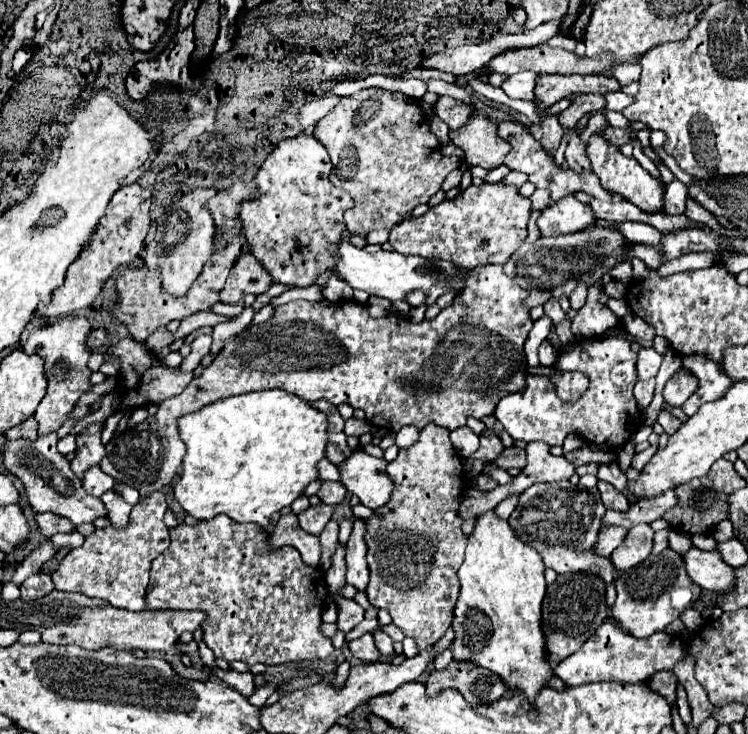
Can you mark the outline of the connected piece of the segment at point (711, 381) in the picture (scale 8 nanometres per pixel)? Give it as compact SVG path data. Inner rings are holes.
M685 355L683 367L691 369L691 373L699 379L697 393L693 397L689 397L689 401L685 401L685 405L683 405L683 413L689 417L695 415L703 403L723 397L727 393L727 389L731 387L729 377L719 373L719 363L713 363L705 355L691 355L691 357Z

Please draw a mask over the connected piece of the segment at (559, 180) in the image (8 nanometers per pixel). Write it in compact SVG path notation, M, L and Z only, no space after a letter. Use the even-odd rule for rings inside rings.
M503 121L499 123L499 137L503 137L505 141L511 143L511 151L507 153L503 165L507 165L511 171L521 171L529 177L529 183L533 183L537 189L549 189L551 193L551 201L559 201L561 197L565 197L567 193L589 193L595 199L613 199L611 193L607 193L601 183L599 177L593 171L585 171L585 173L575 173L573 169L563 169L561 165L555 163L555 159L543 149L543 145L529 133L529 129L525 125L521 125L519 121Z

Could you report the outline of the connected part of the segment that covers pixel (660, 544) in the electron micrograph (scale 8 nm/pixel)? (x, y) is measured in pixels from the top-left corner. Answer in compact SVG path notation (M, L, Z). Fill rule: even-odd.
M670 528L655 533L653 549L652 549L653 554L657 555L659 553L662 553L665 549L669 547L669 543L667 539L669 531Z

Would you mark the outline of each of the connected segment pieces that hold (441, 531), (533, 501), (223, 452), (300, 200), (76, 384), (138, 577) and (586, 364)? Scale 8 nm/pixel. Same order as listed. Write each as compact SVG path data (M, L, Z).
M425 425L417 443L399 449L397 459L387 465L385 473L393 481L391 499L365 521L371 577L367 599L371 605L387 609L393 623L415 639L419 649L427 649L451 627L459 597L457 569L467 543L459 517L459 503L467 483L465 471L449 441L449 429Z
M569 481L563 483L537 483L525 489L519 497L519 505L509 517L509 525L533 549L537 549L543 557L545 567L555 573L575 573L587 571L599 575L605 583L613 583L617 579L617 571L607 557L597 557L593 553L593 543L597 541L597 533L601 529L601 517L605 513L605 505L601 505L597 489L573 487Z
M283 389L255 391L219 399L195 413L183 415L179 419L179 435L187 445L183 473L177 483L179 505L199 521L227 515L235 523L269 525L273 513L291 505L303 489L317 479L315 465L325 457L327 445L327 417Z
M301 133L297 137L283 139L275 147L275 151L269 153L257 177L253 179L257 185L253 199L245 201L241 207L239 221L251 245L251 253L265 265L265 269L269 269L269 273L273 273L275 281L281 281L283 285L309 287L321 273L329 271L329 265L333 265L333 253L329 253L325 245L337 245L341 241L341 231L345 227L343 213L345 209L353 207L353 199L345 189L337 189L331 185L329 173L329 153L313 135Z
M67 315L57 319L51 325L41 327L39 331L33 331L23 345L25 353L35 353L43 357L45 361L45 375L47 375L47 395L43 397L41 405L35 411L35 419L39 421L39 433L51 433L53 429L59 429L73 411L75 401L91 389L89 377L91 371L87 369L87 359L91 355L89 347L85 345L85 339L91 331L91 325L81 315Z
M155 491L133 505L127 529L117 529L113 525L95 529L89 537L85 537L85 543L81 547L69 551L61 567L51 575L55 589L79 591L89 597L105 599L113 607L143 611L151 561L169 547L169 529L163 523L165 511L165 495L161 491Z
M623 331L615 335L603 333L601 337L593 339L575 339L563 349L563 353L559 353L553 369L559 373L581 371L589 377L589 387L581 395L581 399L577 399L575 403L563 403L557 397L555 385L549 375L527 375L525 389L503 397L497 403L493 415L503 423L505 431L513 439L527 443L545 441L547 445L563 445L567 433L575 431L587 443L621 447L639 421L639 407L633 397L635 359L637 355L631 351L631 343L627 343L627 335Z

